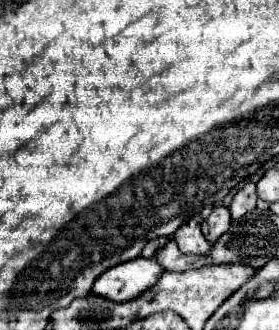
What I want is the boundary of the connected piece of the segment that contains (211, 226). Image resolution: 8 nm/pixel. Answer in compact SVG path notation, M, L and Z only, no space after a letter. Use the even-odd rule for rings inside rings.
M216 205L212 213L202 221L202 233L208 237L208 241L216 243L216 239L230 227L230 213L224 205Z

